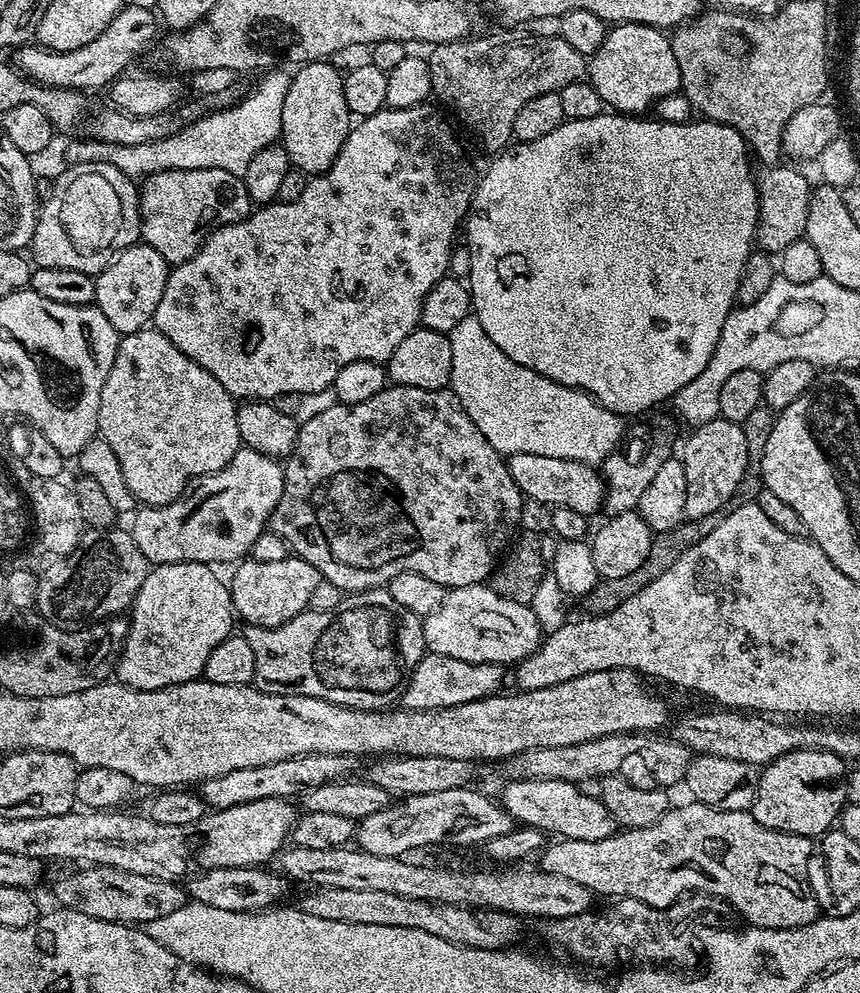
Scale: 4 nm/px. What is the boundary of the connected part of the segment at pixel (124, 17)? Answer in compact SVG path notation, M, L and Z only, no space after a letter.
M125 3L114 18L114 22L110 22L110 26L106 26L106 30L102 30L102 34L98 34L94 42L86 42L86 46L78 46L78 50L52 52L39 46L21 47L15 53L15 67L30 79L37 80L40 84L48 84L51 88L107 89L112 81L119 80L131 69L128 67L155 38L158 16L149 5L148 8L144 4Z

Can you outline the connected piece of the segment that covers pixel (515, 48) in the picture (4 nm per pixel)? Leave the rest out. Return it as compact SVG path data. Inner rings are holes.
M520 30L500 31L504 32L492 32L489 36L473 35L435 45L429 51L432 53L426 56L432 96L445 109L453 108L460 115L461 122L491 154L509 147L513 139L514 114L518 114L530 98L559 92L562 87L562 79L556 73L555 39L531 34L523 36Z

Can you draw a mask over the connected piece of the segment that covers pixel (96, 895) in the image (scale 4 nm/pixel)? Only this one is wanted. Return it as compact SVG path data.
M101 864L80 866L75 870L77 872L68 872L65 876L58 877L52 892L60 899L59 907L90 914L90 918L115 924L143 926L154 918L162 918L165 914L174 914L174 910L182 910L182 906L190 900L185 885L175 884L175 879L172 878L163 880L146 874L107 868Z

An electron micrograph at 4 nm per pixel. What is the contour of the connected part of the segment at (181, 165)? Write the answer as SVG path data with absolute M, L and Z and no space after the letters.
M268 70L249 92L245 91L231 108L209 112L200 120L185 123L173 136L154 142L142 142L134 146L107 144L101 140L80 138L68 148L72 164L104 162L118 166L122 174L133 178L152 176L167 168L178 170L230 170L230 174L243 177L246 166L258 155L258 150L277 143L282 133L282 105L286 102L286 90L290 90L291 75L287 71Z

